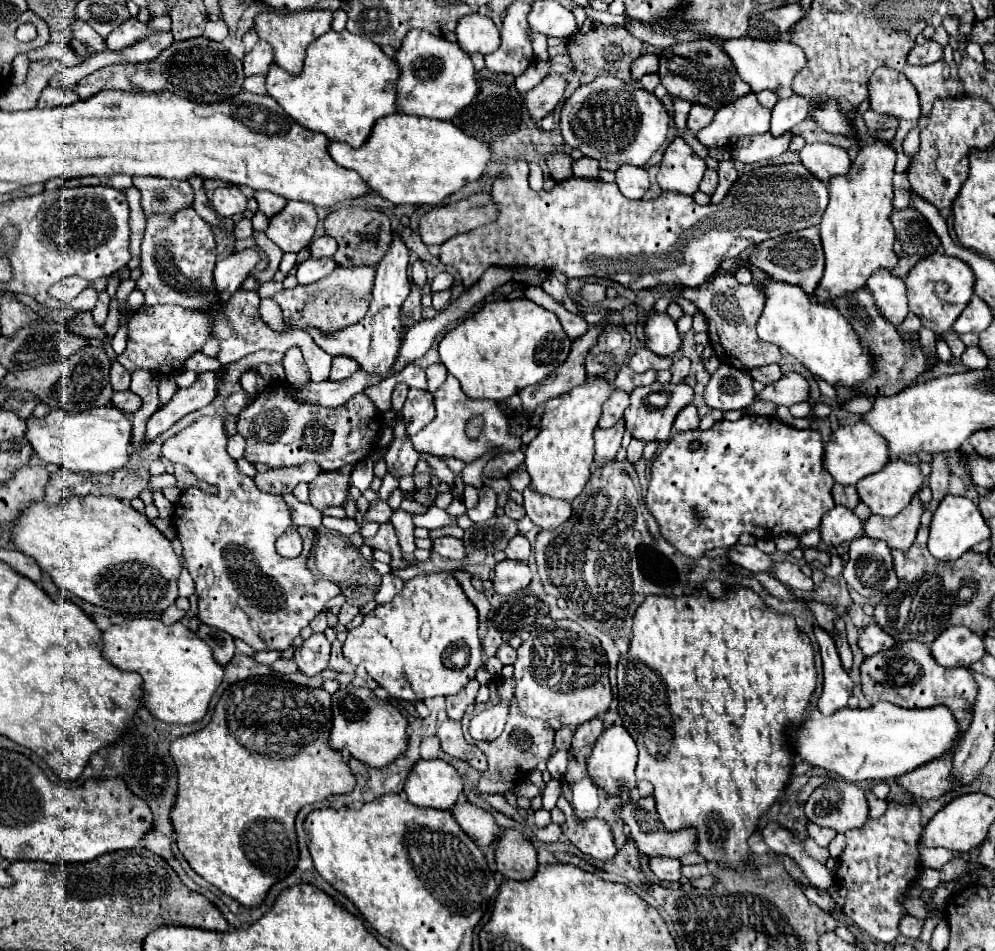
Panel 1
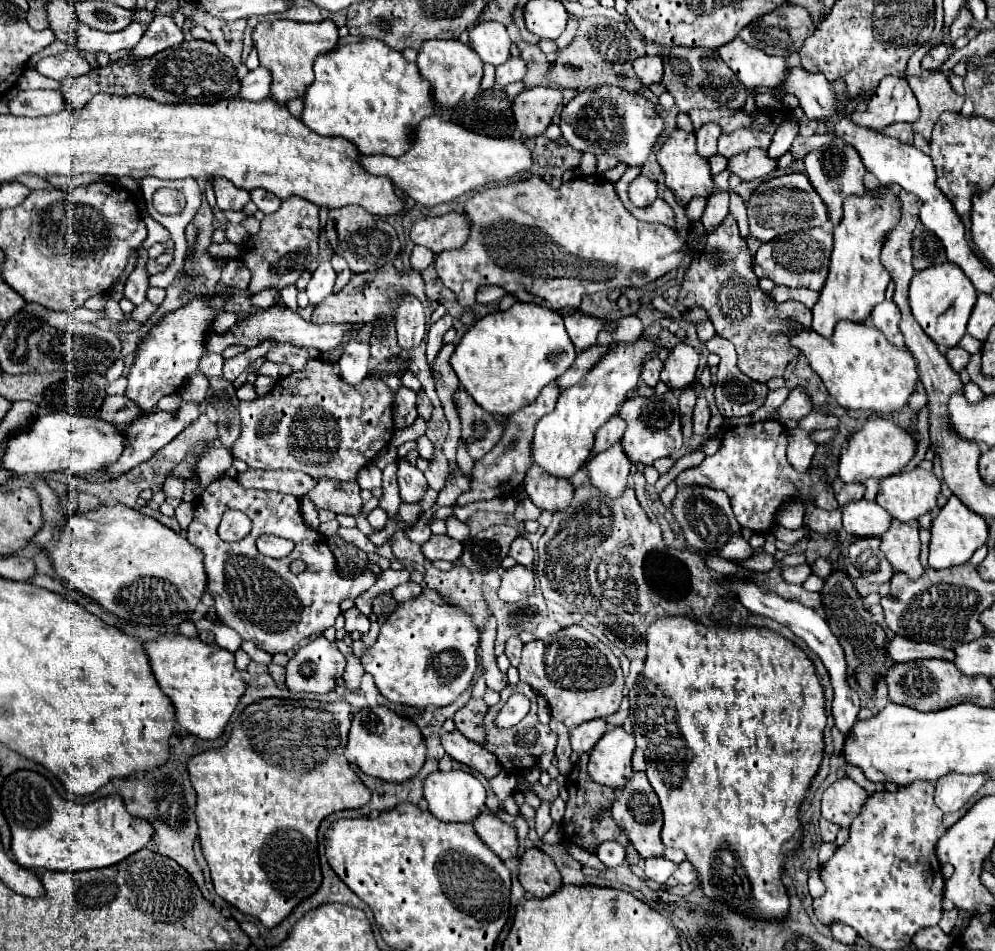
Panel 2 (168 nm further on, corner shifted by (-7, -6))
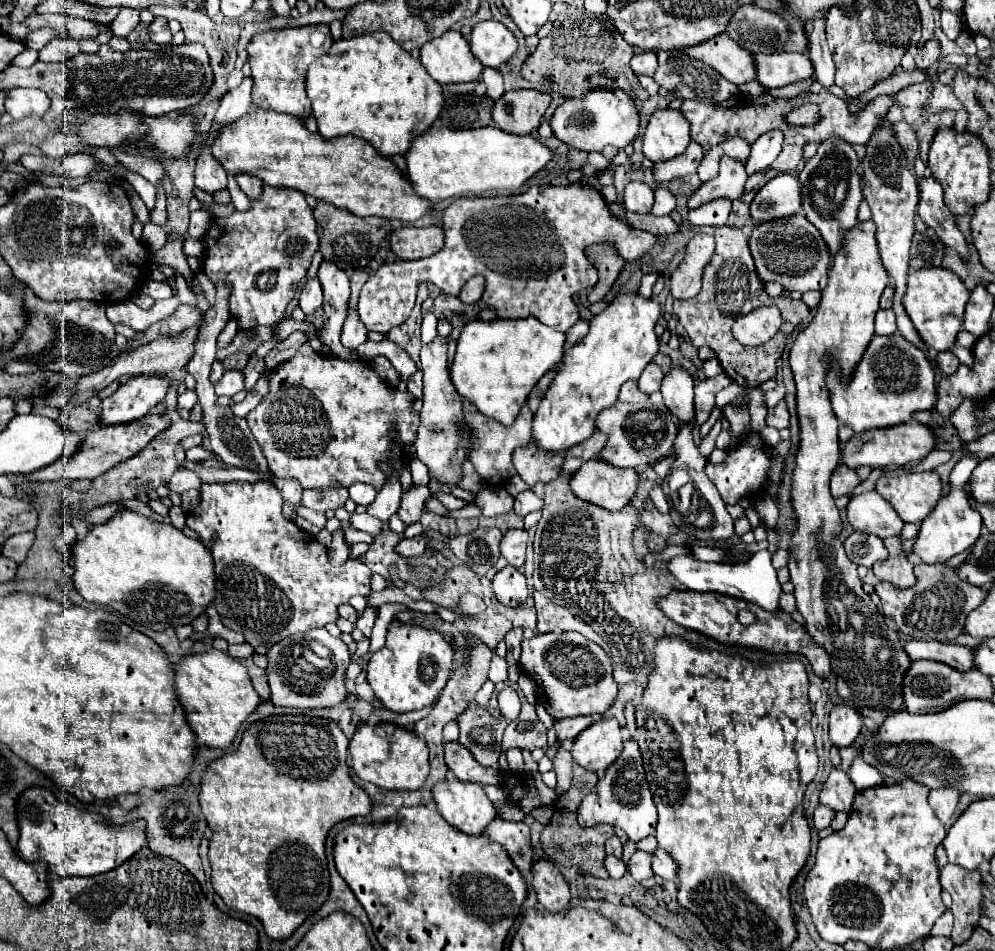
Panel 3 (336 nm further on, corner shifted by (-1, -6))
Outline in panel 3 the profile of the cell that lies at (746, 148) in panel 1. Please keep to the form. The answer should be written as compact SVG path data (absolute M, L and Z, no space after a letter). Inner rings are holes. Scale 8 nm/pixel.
M721 158L721 170L719 176L703 182L697 192L693 192L687 200L687 208L699 208L701 204L707 204L717 198L729 198L735 200L743 194L743 186L747 182L747 172L743 162L737 162L733 158Z

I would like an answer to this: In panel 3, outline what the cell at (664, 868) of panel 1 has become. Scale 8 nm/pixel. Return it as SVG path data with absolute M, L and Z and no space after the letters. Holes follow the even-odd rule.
M637 850L637 852L631 856L627 868L629 868L629 874L631 874L637 882L641 882L641 880L645 880L645 878L651 878L651 876L653 876L653 870L651 870L651 854Z

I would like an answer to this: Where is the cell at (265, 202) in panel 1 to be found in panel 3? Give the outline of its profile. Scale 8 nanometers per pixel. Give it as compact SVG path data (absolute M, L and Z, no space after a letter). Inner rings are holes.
M237 174L237 184L239 188L251 198L259 198L261 196L261 188L263 188L263 182L259 178L253 178L251 174Z

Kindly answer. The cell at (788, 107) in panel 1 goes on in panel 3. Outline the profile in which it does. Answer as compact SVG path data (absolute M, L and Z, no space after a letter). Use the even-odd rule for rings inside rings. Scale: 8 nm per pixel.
M781 130L765 132L761 138L757 138L755 144L751 144L751 154L745 162L745 172L751 176L767 170L779 156L781 148L783 148L783 132Z

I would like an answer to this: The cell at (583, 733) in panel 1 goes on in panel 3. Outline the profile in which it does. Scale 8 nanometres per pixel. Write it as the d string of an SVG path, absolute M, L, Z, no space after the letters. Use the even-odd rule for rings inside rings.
M579 716L579 718L561 718L561 720L555 720L553 728L557 732L559 742L563 742L567 738L575 738L589 724L593 724L593 716Z

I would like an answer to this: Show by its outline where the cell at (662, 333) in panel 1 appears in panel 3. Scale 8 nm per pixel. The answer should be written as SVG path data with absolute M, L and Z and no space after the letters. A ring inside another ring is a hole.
M671 368L665 374L661 394L665 406L679 422L689 422L691 426L695 424L693 378L683 368Z

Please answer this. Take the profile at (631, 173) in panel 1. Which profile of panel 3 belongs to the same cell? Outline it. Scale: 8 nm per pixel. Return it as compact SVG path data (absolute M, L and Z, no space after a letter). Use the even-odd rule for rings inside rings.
M631 182L625 186L623 194L625 210L637 212L637 214L649 214L653 206L653 188L645 182Z

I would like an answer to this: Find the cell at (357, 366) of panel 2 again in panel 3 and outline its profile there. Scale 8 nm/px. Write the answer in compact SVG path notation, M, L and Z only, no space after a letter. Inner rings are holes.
M353 310L345 318L343 332L341 332L341 342L343 342L345 348L357 350L357 346L361 346L365 340L367 340L365 324L361 322L361 318L357 318L357 310Z

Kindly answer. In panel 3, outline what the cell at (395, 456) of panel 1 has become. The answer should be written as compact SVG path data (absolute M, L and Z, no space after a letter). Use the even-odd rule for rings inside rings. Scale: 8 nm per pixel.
M411 486L409 492L403 494L403 500L401 500L401 506L397 510L399 518L405 522L405 526L409 524L415 524L421 520L421 514L423 514L423 506L425 506L425 500L429 498L429 490L427 486Z

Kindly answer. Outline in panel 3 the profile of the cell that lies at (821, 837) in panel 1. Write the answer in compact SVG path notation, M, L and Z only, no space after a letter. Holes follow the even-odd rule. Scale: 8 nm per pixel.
M819 804L815 814L813 814L813 824L815 824L817 830L823 830L823 828L827 828L831 824L833 818L835 818L835 810L829 810L827 806Z

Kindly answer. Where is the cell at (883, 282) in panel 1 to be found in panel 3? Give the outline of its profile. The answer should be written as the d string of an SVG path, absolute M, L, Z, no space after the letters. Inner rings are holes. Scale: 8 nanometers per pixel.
M879 310L875 318L875 334L889 336L895 334L897 324L895 324L895 312L893 310Z

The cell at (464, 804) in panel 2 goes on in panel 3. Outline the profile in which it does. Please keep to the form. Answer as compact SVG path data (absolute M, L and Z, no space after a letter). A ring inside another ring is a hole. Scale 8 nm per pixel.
M441 782L433 788L433 800L441 816L465 834L483 834L497 818L497 808L481 784Z

